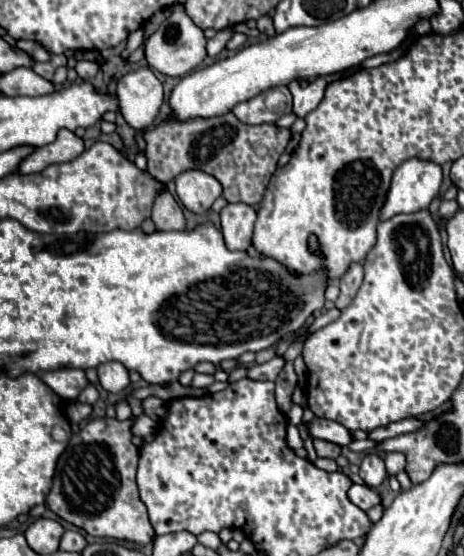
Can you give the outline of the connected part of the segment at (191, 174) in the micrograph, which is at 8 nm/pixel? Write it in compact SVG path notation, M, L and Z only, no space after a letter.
M188 170L176 178L176 194L190 212L202 214L212 208L218 196L222 196L222 186L214 176L202 170Z

